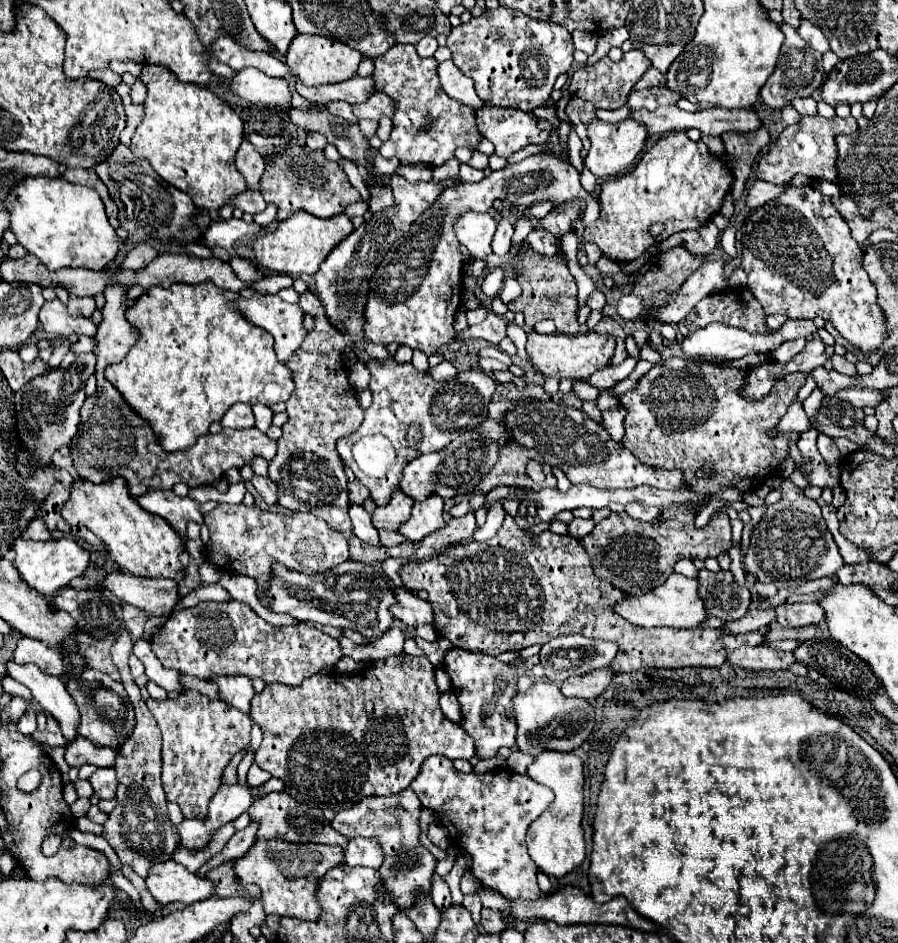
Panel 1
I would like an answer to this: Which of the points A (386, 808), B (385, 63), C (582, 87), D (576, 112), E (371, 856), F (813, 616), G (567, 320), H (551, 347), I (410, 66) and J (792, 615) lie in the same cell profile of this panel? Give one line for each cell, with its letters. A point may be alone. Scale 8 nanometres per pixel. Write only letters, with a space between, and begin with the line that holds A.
A
B I
C
D
E
F J
G
H

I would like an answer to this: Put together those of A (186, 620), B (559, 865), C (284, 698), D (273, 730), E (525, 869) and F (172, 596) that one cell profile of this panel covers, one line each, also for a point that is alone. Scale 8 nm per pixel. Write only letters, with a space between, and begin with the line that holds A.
A
B
C D
E
F

